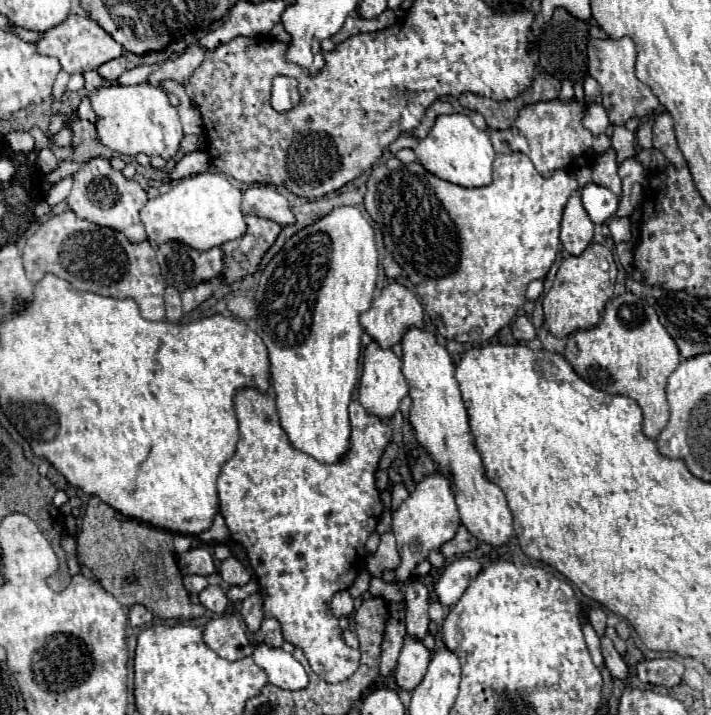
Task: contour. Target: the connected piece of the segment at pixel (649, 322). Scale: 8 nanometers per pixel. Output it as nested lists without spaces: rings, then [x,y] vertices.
[[[625,292],[623,296],[613,298],[605,306],[601,322],[597,326],[589,328],[589,330],[579,330],[569,336],[567,346],[565,346],[565,358],[573,366],[573,370],[593,388],[607,390],[609,394],[623,394],[623,396],[637,400],[637,404],[643,410],[643,418],[645,418],[643,430],[649,438],[655,440],[661,434],[661,430],[667,426],[669,406],[667,406],[667,398],[665,398],[665,386],[667,386],[669,374],[679,366],[681,354],[679,354],[675,340],[669,336],[665,326],[659,322],[653,306],[647,304],[643,298],[637,298],[631,292]]]

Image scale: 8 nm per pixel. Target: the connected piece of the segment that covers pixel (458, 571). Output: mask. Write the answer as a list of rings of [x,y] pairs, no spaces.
[[[469,556],[459,558],[449,566],[445,566],[445,570],[441,572],[441,578],[435,582],[435,592],[439,602],[443,606],[453,606],[481,570],[483,566]]]

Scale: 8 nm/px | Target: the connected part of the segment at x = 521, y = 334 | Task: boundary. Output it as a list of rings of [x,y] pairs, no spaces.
[[[519,316],[515,322],[513,322],[513,336],[519,340],[519,342],[527,342],[531,338],[535,338],[535,328],[533,324],[529,322],[527,316]]]

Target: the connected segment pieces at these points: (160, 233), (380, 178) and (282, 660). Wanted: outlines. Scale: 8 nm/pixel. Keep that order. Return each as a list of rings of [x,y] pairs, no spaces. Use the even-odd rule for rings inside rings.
[[[203,172],[183,178],[167,194],[149,200],[141,210],[141,222],[145,224],[151,244],[179,240],[195,250],[209,250],[247,232],[245,216],[241,212],[241,196],[243,192],[219,172]]]
[[[513,152],[513,154],[501,154],[495,158],[493,162],[493,182],[481,188],[463,188],[457,184],[451,184],[447,180],[441,180],[437,176],[433,176],[431,172],[427,172],[419,162],[411,162],[411,164],[403,164],[399,158],[395,156],[387,156],[387,160],[383,160],[377,168],[371,170],[369,178],[367,178],[367,192],[365,192],[365,210],[367,214],[377,222],[377,226],[381,228],[383,234],[383,244],[385,248],[393,254],[395,262],[403,268],[403,272],[407,274],[407,278],[415,284],[417,296],[421,298],[425,312],[429,314],[431,322],[435,324],[437,332],[447,338],[447,340],[455,340],[455,342],[469,342],[469,344],[479,344],[479,342],[487,342],[489,338],[493,338],[503,326],[507,326],[513,316],[517,314],[517,310],[525,304],[525,290],[527,284],[533,280],[543,280],[545,274],[549,272],[555,254],[559,250],[559,224],[561,224],[561,214],[563,208],[569,200],[569,196],[579,190],[577,180],[575,180],[575,172],[573,170],[555,170],[549,178],[543,178],[533,162],[521,154],[521,152]]]
[[[255,644],[253,660],[257,662],[257,666],[261,666],[267,672],[269,682],[279,688],[301,690],[307,686],[305,668],[301,666],[301,662],[293,658],[291,652],[285,652],[283,648]]]

